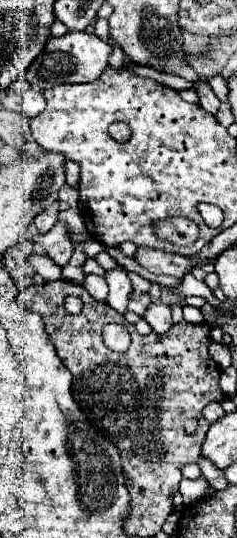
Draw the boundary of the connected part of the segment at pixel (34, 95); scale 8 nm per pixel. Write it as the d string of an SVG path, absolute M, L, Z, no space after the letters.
M28 89L22 93L22 103L20 103L20 111L26 115L26 117L36 117L44 111L46 107L46 101L42 97L40 91L34 91L34 89Z

